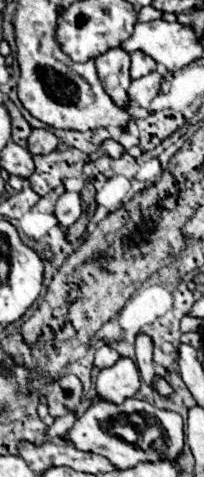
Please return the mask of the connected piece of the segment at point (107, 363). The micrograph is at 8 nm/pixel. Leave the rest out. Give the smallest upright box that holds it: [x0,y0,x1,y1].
[94,345,120,369]

